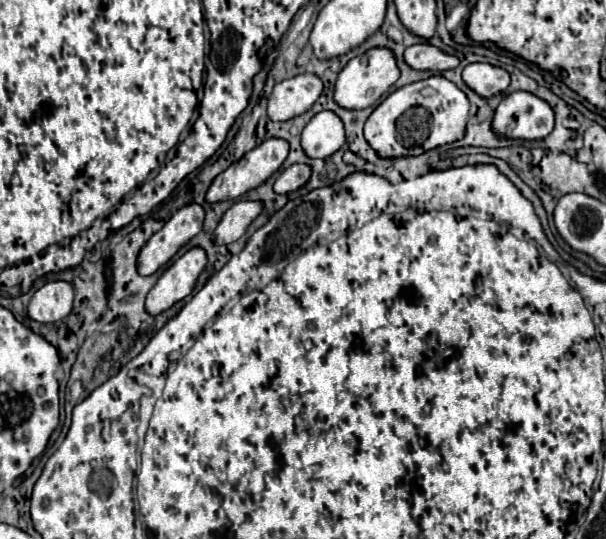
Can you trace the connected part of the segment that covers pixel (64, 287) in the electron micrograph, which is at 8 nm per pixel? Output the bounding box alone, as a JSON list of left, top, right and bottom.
[28,281,74,323]

